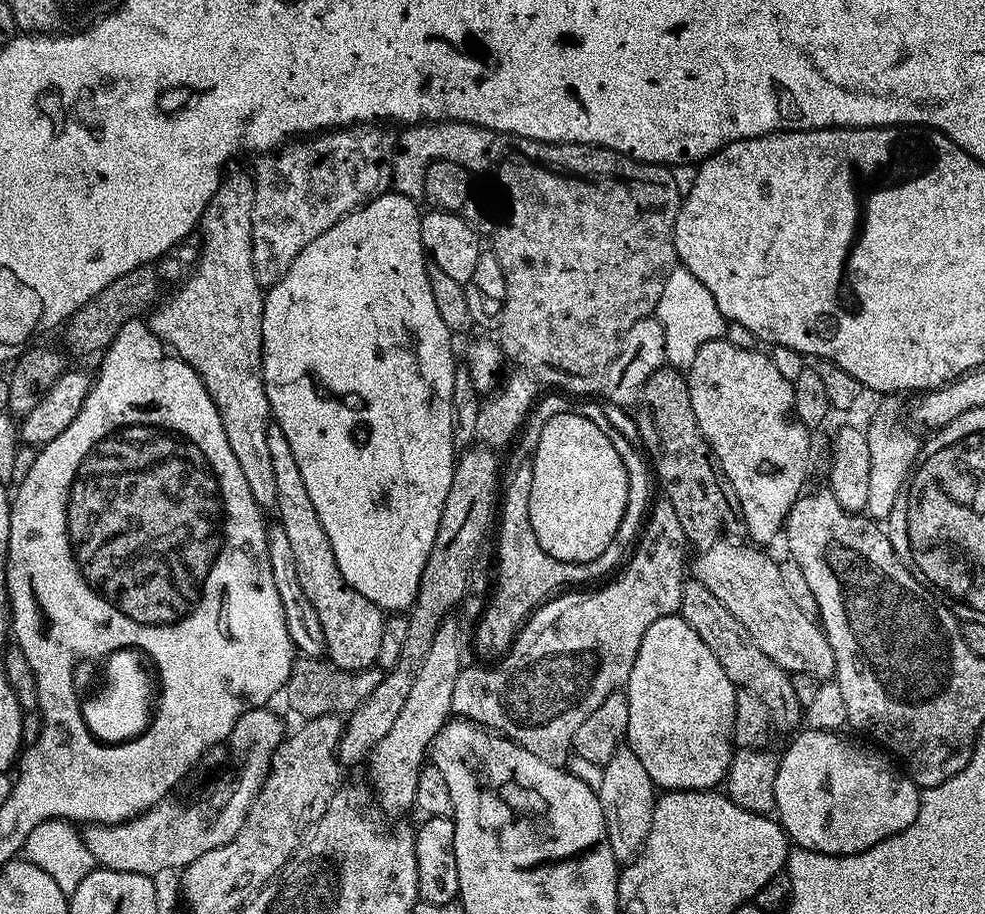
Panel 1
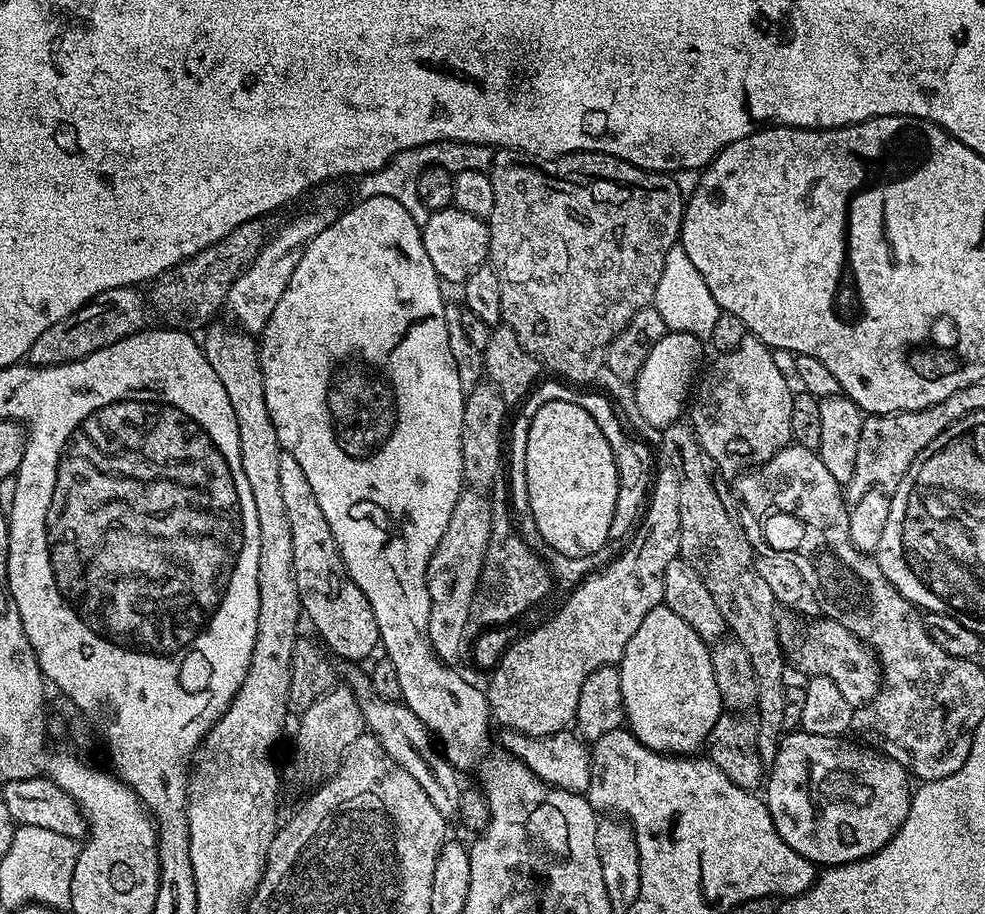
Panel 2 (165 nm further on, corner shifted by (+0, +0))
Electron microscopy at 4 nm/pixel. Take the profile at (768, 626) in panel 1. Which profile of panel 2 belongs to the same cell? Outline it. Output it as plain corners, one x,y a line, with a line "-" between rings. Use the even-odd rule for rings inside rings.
819,618
820,620
812,620
805,628
799,628
796,624
788,624
779,629
780,644
784,648
784,655
787,663
792,664
800,672
805,672
805,677
825,676
830,678
838,690
842,690
842,698
846,698
846,702
853,706
859,706
870,702
874,698
874,694
878,694
880,689
880,663
876,661
876,654
863,644
858,637
850,634
850,630
846,630
846,626
842,626
842,622
834,622
827,618

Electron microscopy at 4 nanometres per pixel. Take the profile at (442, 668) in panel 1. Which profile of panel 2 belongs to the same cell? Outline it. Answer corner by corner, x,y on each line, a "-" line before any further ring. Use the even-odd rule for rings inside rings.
480,490
461,491
446,525
446,534
438,542
428,567
428,589
430,590
430,644
443,664
459,665
460,655
465,655
463,642
467,615
471,600
479,584
483,558
490,539
491,506
489,497

